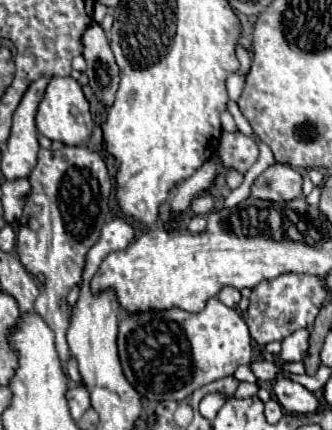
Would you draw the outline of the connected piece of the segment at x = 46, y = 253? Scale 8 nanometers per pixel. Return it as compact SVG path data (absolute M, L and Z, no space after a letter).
M64 147L60 151L40 149L38 163L30 173L30 183L32 183L32 191L24 201L24 213L18 221L16 253L22 261L22 265L26 267L26 271L42 273L46 277L44 291L38 295L38 299L34 303L34 311L40 313L44 317L44 321L48 323L48 327L56 333L56 351L58 351L60 359L66 361L70 357L70 349L66 343L66 331L70 325L70 307L68 307L66 297L68 297L70 289L82 281L86 253L100 239L100 229L104 227L108 213L110 213L108 201L110 201L112 183L110 183L104 159L96 151L86 149L86 147Z

